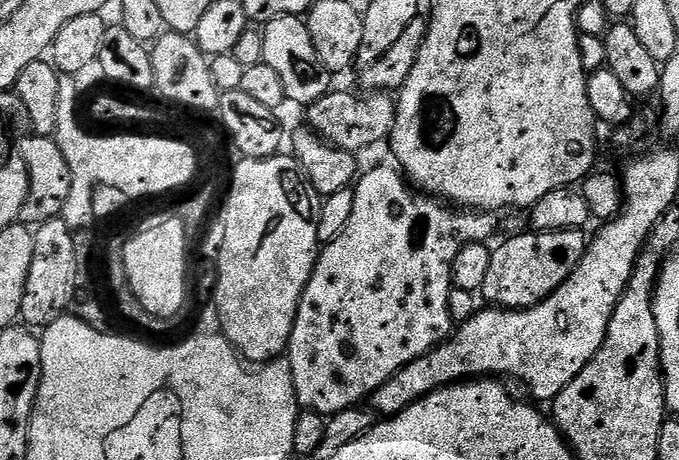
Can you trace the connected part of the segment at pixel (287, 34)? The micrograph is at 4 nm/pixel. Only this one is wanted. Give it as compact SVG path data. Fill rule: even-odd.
M279 16L263 25L264 63L269 64L282 78L282 87L286 90L289 101L294 105L311 106L328 95L333 87L333 73L326 70L318 50L314 50L314 38L310 38L307 23L299 16Z

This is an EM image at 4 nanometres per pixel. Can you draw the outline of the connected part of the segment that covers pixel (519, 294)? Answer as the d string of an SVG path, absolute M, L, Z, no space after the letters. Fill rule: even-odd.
M567 228L561 232L537 232L527 230L521 236L512 236L505 244L492 248L490 266L486 273L486 282L482 282L480 292L489 305L498 308L529 308L538 306L582 262L589 241L584 240L584 232L575 228Z

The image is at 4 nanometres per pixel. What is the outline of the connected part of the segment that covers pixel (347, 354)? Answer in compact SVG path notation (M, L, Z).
M395 167L392 168L372 168L365 176L363 173L355 181L354 210L350 214L350 222L346 222L346 226L337 234L336 239L321 247L316 257L316 265L312 271L310 282L300 299L294 330L288 339L286 359L294 378L296 399L301 409L319 412L325 418L335 415L336 412L357 407L362 402L359 400L367 401L372 393L377 392L390 378L394 378L394 374L398 374L398 370L402 370L410 362L414 362L414 358L422 358L422 354L434 350L443 340L447 340L452 335L454 321L450 297L454 287L452 282L454 258L458 258L458 254L467 244L491 241L491 236L496 232L497 217L493 213L479 210L457 210L427 194L416 194L416 197L412 197L413 189L410 187L409 181Z

